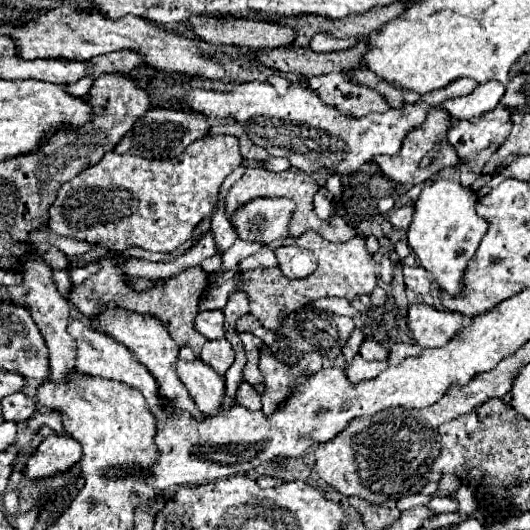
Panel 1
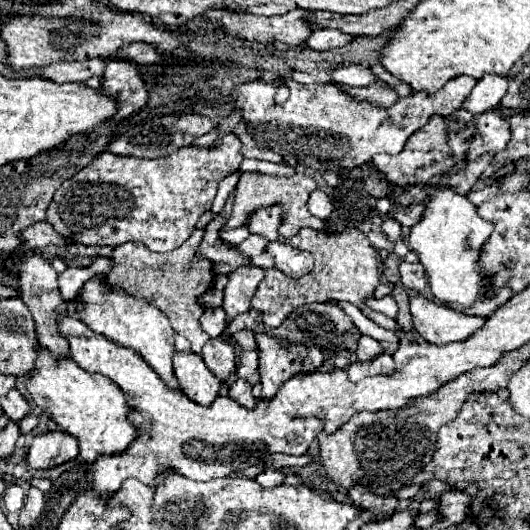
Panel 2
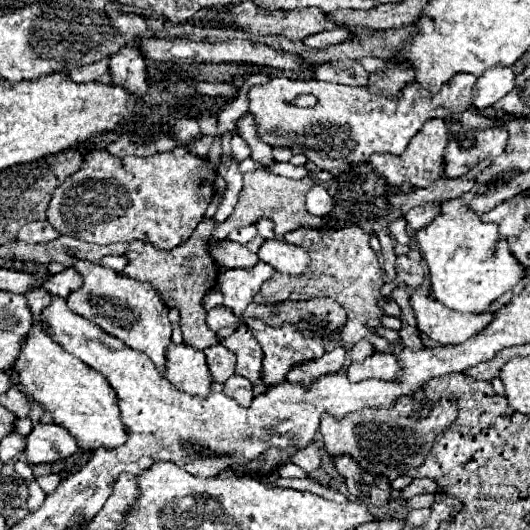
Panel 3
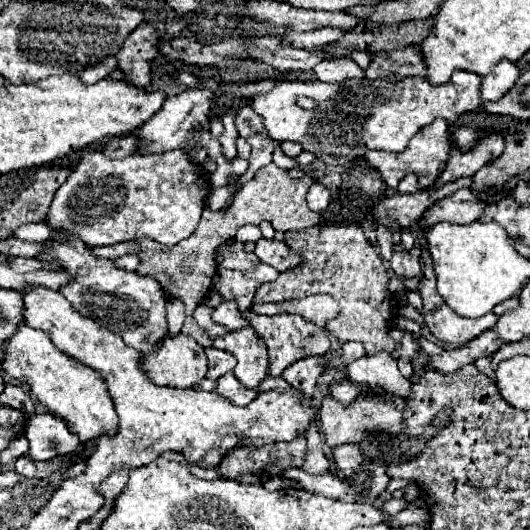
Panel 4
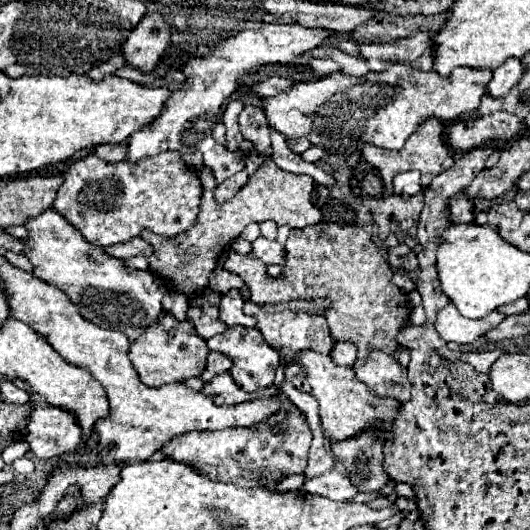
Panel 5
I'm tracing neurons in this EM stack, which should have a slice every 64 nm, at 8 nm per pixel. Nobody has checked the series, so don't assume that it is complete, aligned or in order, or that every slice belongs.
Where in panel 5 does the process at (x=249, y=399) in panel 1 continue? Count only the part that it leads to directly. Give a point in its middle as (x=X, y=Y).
(x=225, y=392)

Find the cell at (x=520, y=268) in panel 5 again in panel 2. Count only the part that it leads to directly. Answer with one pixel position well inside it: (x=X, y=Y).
(x=451, y=237)

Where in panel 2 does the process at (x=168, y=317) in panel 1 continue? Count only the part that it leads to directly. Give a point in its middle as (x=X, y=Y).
(x=175, y=281)

